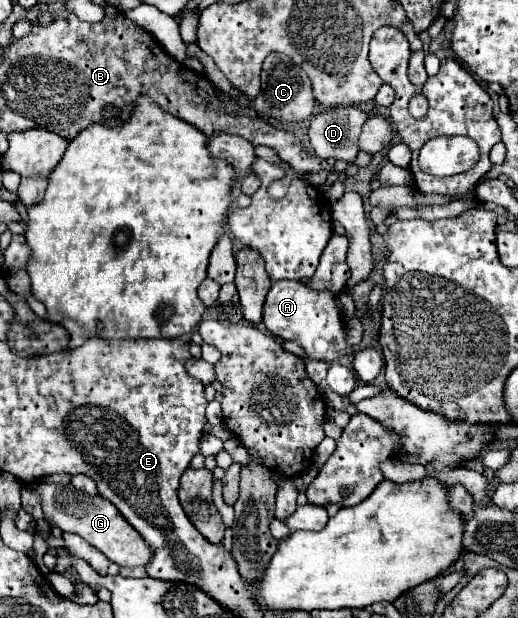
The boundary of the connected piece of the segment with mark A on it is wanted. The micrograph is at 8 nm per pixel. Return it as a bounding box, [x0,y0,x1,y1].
[262,281,352,363]

